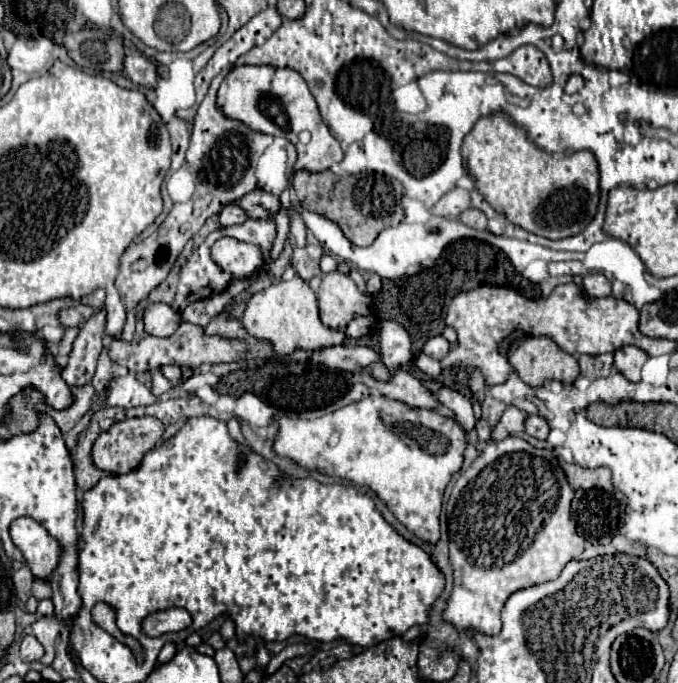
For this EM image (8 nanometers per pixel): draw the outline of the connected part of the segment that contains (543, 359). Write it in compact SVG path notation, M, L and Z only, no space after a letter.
M522 338L508 350L508 362L528 386L542 386L544 380L572 384L580 370L572 354L562 352L550 338Z

